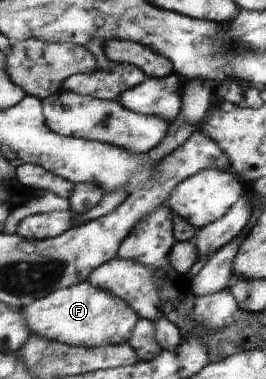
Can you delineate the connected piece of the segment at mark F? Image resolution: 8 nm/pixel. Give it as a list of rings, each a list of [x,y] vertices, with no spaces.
[[[88,280],[74,287],[53,291],[20,309],[29,332],[46,341],[60,342],[70,347],[95,348],[127,343],[140,317],[128,302],[92,285]]]

